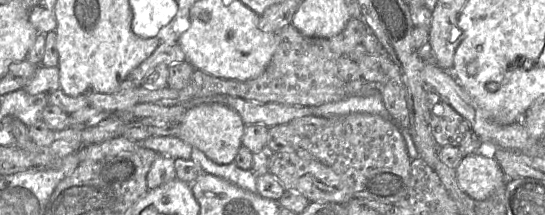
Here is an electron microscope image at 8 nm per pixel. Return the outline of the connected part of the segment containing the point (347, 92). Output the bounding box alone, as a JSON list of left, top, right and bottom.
[139,18,378,106]

